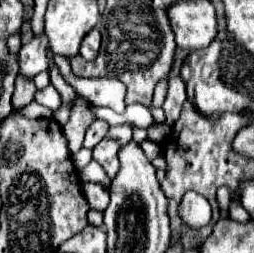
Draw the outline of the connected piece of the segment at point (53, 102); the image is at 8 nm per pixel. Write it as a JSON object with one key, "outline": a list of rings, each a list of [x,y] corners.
{"outline":[[[49,85],[49,87],[45,87],[43,91],[35,93],[35,101],[41,103],[41,105],[45,105],[45,107],[49,107],[51,111],[55,111],[55,109],[61,107],[61,97],[59,97],[59,93],[55,91],[53,85]]]}

